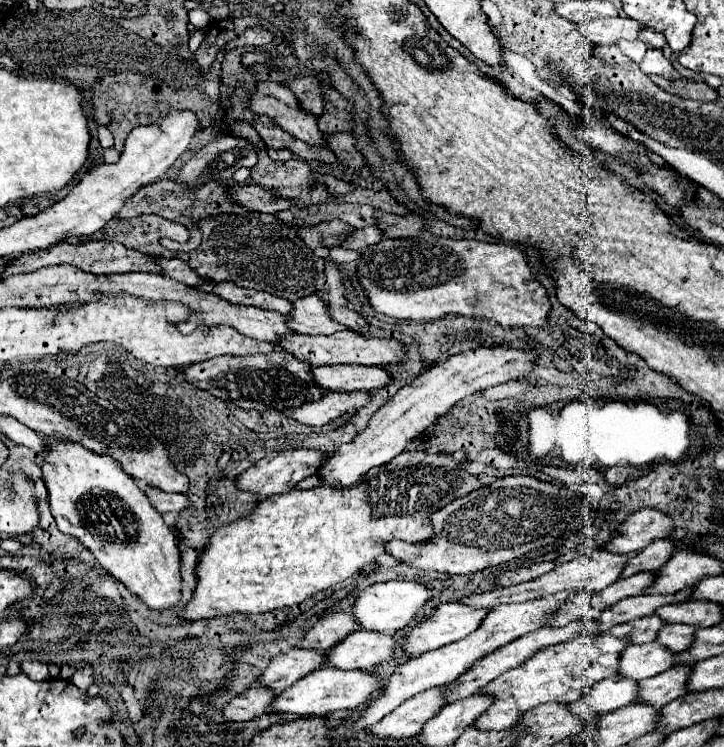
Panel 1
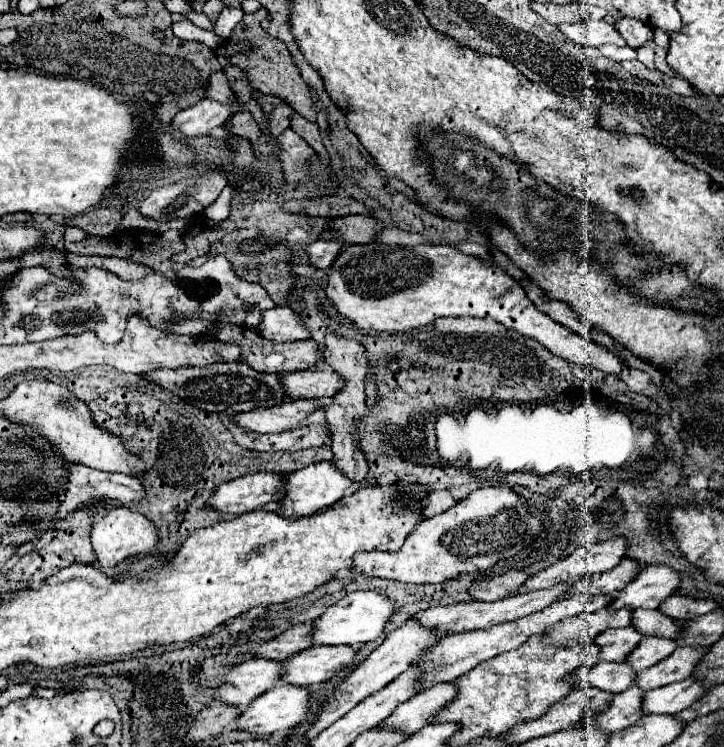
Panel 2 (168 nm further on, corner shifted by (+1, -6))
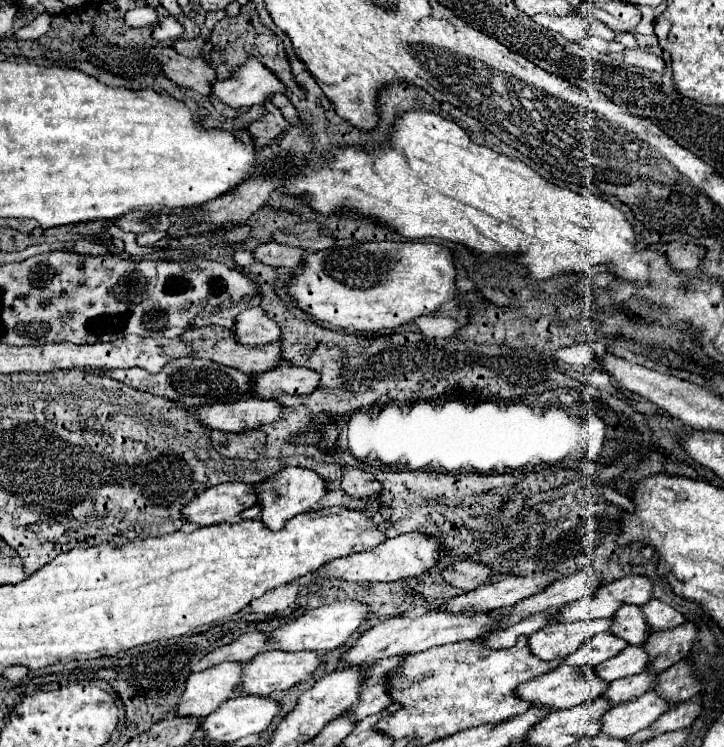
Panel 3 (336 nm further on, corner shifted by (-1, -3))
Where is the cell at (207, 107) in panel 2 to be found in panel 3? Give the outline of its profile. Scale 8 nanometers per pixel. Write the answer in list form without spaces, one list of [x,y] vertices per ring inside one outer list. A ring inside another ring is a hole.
[[[250,56],[230,80],[214,82],[212,94],[230,108],[250,108],[254,104],[264,104],[276,92],[284,92],[284,88],[286,86],[280,84],[260,60]]]

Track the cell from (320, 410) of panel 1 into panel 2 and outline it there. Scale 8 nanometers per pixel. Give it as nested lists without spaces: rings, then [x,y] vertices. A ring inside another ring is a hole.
[[[286,401],[274,407],[258,407],[258,411],[246,411],[234,415],[234,423],[242,429],[256,433],[280,433],[300,427],[300,423],[318,407],[314,401]]]

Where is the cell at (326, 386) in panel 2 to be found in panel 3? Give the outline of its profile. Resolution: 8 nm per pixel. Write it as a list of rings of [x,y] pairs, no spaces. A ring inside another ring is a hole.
[[[280,366],[256,376],[256,396],[276,400],[286,394],[312,394],[320,384],[316,370],[300,366]]]

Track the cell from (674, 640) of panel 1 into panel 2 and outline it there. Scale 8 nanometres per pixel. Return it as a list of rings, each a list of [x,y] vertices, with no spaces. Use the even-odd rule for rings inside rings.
[[[642,637],[642,643],[638,643],[638,647],[634,647],[630,655],[626,655],[624,663],[630,665],[634,671],[642,671],[666,659],[666,655],[670,655],[674,649],[676,649],[676,643],[672,639]]]

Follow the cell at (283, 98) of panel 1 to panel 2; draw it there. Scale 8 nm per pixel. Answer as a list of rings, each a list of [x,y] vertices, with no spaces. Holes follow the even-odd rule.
[[[216,71],[214,75],[210,75],[210,81],[208,81],[208,87],[206,87],[206,97],[210,99],[216,99],[220,103],[226,103],[230,97],[232,97],[232,89],[226,81],[226,75],[222,71]]]

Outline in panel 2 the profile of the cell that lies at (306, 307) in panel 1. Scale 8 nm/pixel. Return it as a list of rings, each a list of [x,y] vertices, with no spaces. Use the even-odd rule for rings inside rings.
[[[274,307],[262,311],[262,323],[258,323],[258,335],[270,341],[298,341],[308,339],[310,331],[302,327],[298,315],[290,307]]]

